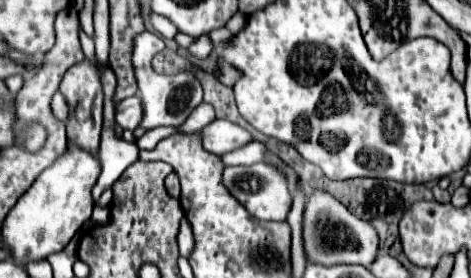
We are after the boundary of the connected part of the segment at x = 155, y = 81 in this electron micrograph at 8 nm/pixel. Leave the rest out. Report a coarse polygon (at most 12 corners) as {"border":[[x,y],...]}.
{"border":[[143,31],[133,67],[145,131],[179,127],[201,103],[189,73],[159,75],[151,59],[165,45]]}

